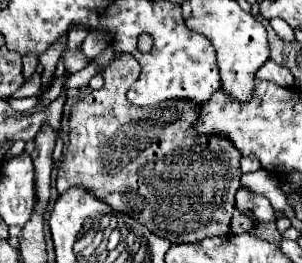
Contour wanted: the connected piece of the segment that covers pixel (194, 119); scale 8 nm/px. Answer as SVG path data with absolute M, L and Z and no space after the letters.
M116 53L114 59L110 61L110 65L106 67L106 71L102 73L104 75L104 87L102 89L92 89L90 95L84 95L80 101L74 103L74 107L70 111L70 133L68 133L70 143L68 143L64 161L62 161L60 169L58 169L58 177L56 177L58 193L66 191L72 185L82 183L84 187L90 187L94 191L94 195L98 195L98 199L106 199L106 203L110 203L116 211L128 213L130 217L138 219L138 223L144 223L150 231L154 231L156 235L166 237L172 243L196 243L196 241L202 241L206 237L226 235L228 227L230 227L232 213L236 211L234 209L234 195L236 195L236 189L240 187L240 177L242 177L242 171L240 171L242 153L234 147L234 143L228 137L224 137L224 135L202 135L202 133L198 133L194 129L196 127L194 123L198 123L200 109L202 109L202 105L198 101L184 101L184 103L164 101L164 103L160 103L160 107L142 107L142 109L130 105L128 99L126 99L126 91L138 79L140 71L141 67L134 57L130 57L128 53Z

